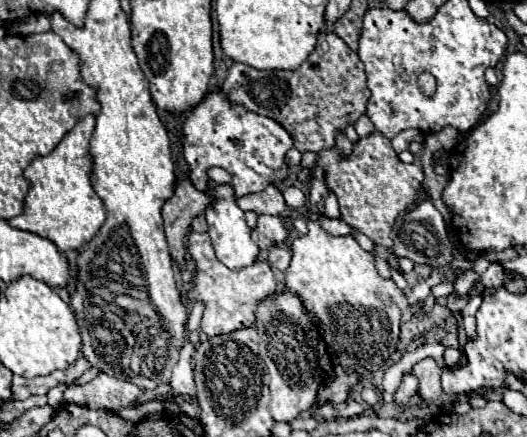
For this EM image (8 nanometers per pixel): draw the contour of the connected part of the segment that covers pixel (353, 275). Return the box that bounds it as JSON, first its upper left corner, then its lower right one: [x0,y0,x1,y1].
[285,221,403,403]

